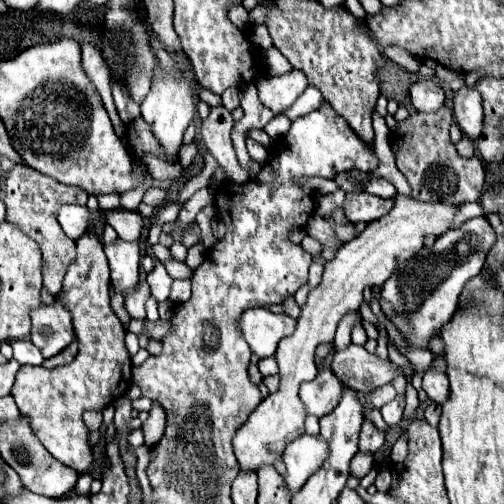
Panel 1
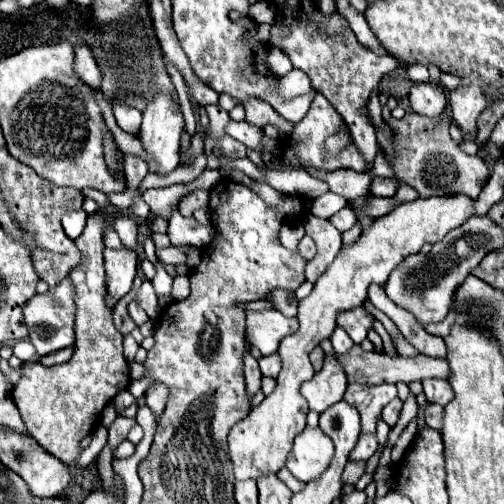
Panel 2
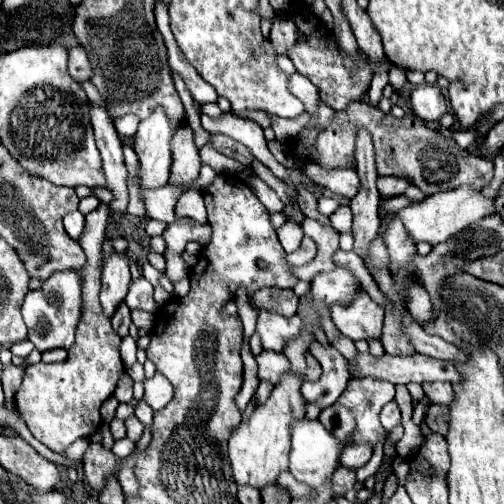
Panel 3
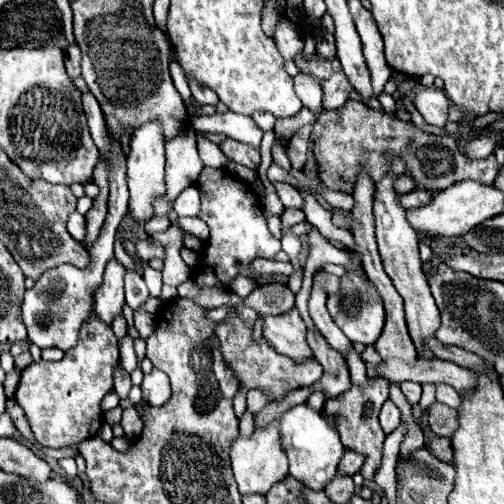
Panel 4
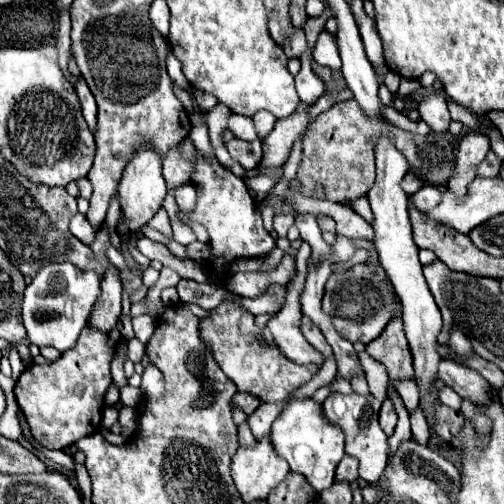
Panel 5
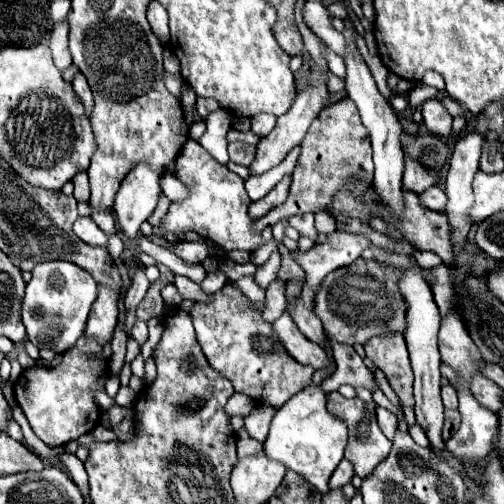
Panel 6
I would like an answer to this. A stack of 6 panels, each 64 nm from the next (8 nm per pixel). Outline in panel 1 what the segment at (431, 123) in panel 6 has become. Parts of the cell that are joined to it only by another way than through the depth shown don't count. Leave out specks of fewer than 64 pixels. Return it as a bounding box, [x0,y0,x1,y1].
[410,78,446,112]

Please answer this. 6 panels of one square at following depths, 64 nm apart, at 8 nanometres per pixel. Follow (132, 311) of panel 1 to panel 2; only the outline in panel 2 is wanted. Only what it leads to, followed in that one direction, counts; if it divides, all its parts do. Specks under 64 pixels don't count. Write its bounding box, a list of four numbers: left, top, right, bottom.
[128,302,150,326]

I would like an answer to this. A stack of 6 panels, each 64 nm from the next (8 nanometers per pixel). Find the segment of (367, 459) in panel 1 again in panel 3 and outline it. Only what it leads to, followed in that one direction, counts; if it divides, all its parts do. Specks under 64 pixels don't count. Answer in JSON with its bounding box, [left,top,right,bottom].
[332,466,356,498]

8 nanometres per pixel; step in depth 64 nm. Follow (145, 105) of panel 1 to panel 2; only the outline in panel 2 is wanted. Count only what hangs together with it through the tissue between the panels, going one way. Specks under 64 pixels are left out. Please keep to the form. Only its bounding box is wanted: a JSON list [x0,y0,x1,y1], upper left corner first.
[138,94,184,176]

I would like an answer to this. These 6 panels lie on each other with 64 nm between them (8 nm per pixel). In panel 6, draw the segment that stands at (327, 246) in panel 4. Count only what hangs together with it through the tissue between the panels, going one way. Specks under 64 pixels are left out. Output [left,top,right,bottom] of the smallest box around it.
[288,213,318,244]

